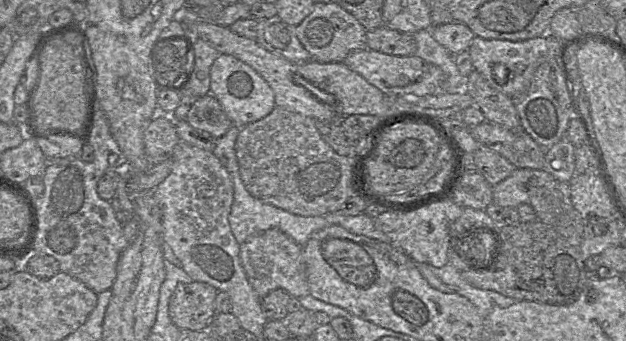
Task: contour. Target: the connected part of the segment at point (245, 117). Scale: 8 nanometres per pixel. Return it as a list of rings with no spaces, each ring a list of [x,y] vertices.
[[[219,54],[210,70],[210,93],[221,104],[225,114],[239,128],[263,119],[275,108],[274,93],[265,79],[251,66],[227,54]]]

